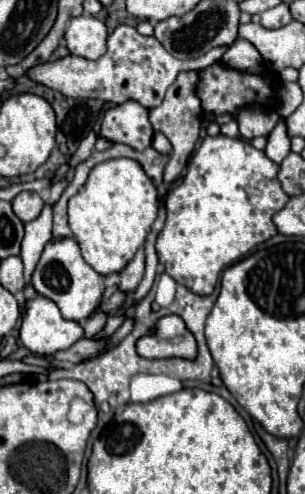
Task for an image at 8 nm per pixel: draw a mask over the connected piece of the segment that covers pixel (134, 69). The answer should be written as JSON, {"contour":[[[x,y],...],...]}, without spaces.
{"contour":[[[117,26],[115,32],[107,40],[107,52],[99,60],[85,60],[81,56],[65,56],[53,62],[41,62],[31,66],[25,74],[27,78],[61,92],[67,98],[99,98],[111,104],[123,104],[129,100],[139,102],[147,110],[159,106],[165,98],[167,88],[175,82],[179,72],[201,70],[217,62],[229,46],[217,46],[211,52],[191,58],[179,60],[171,56],[155,36],[141,36],[133,26]]]}

